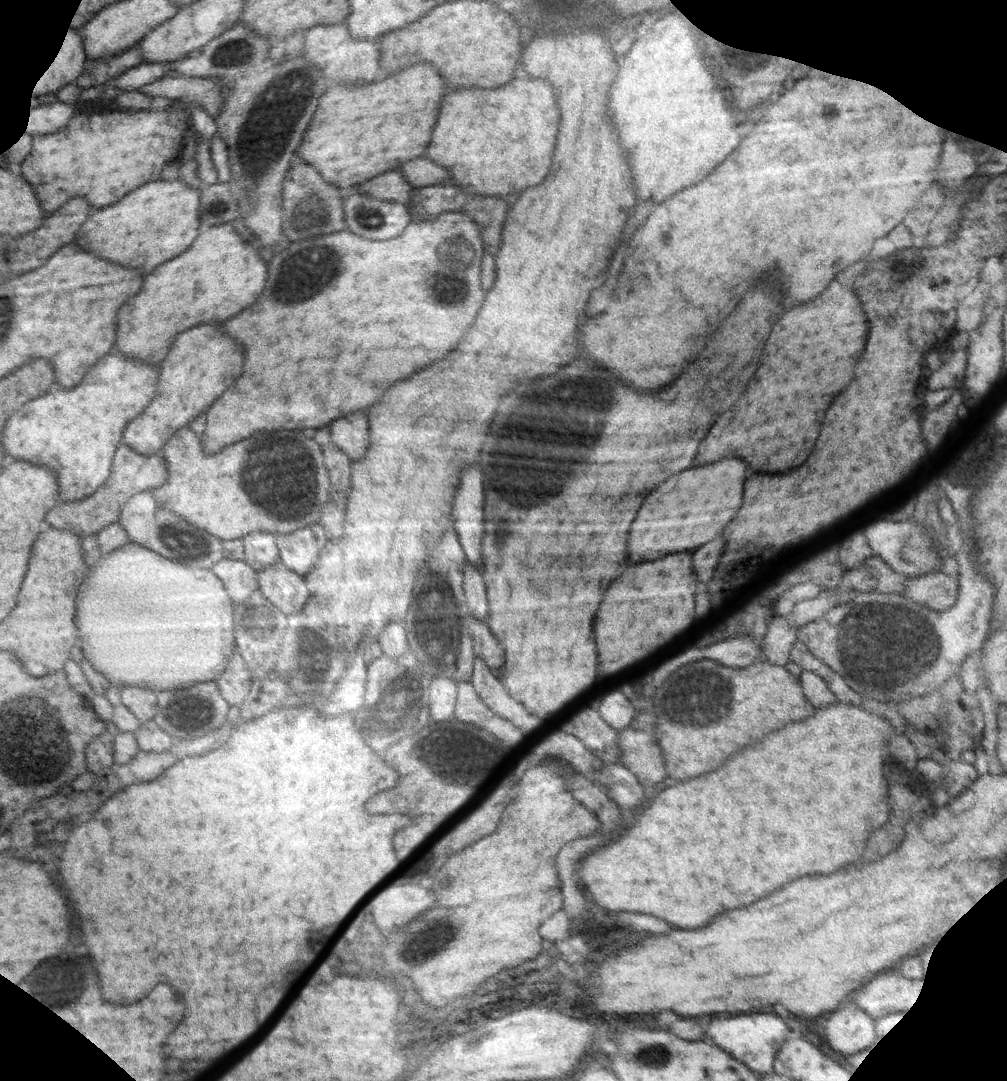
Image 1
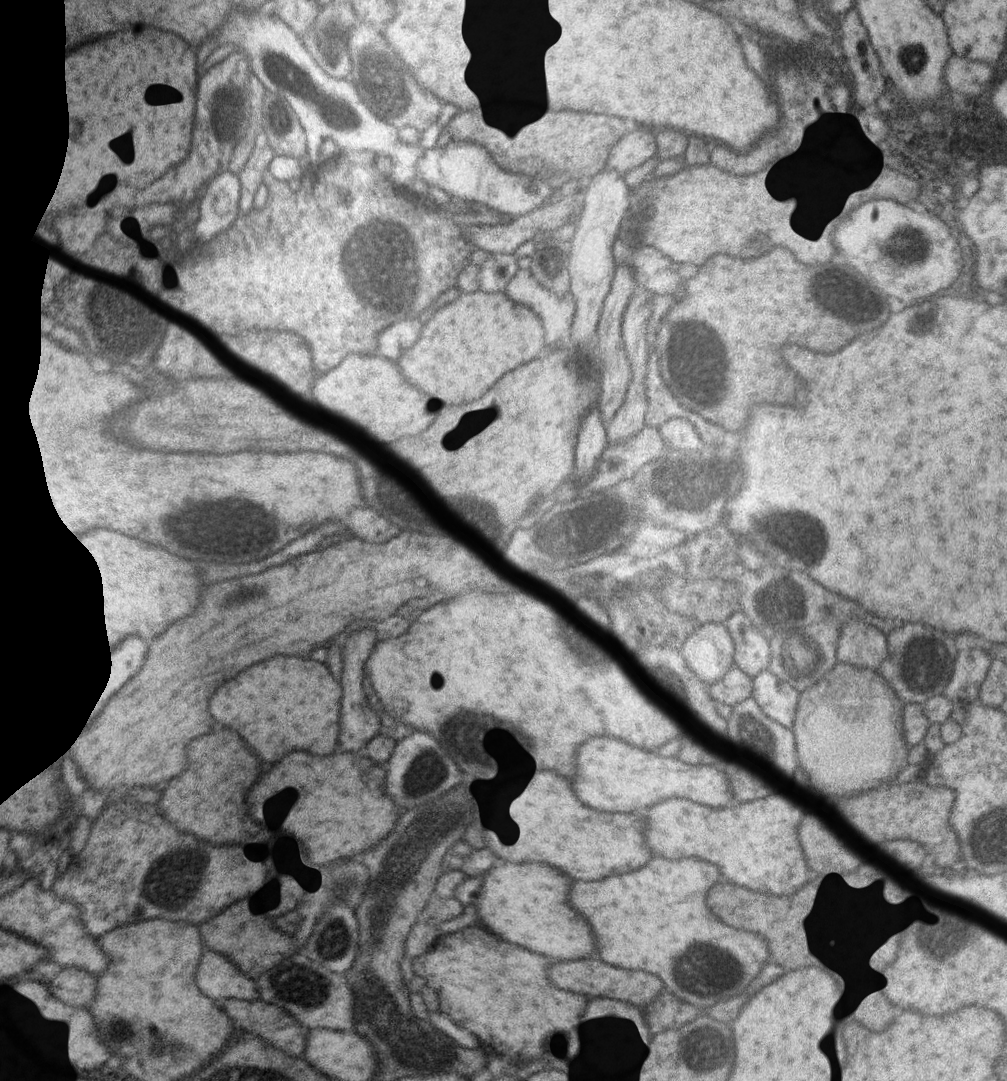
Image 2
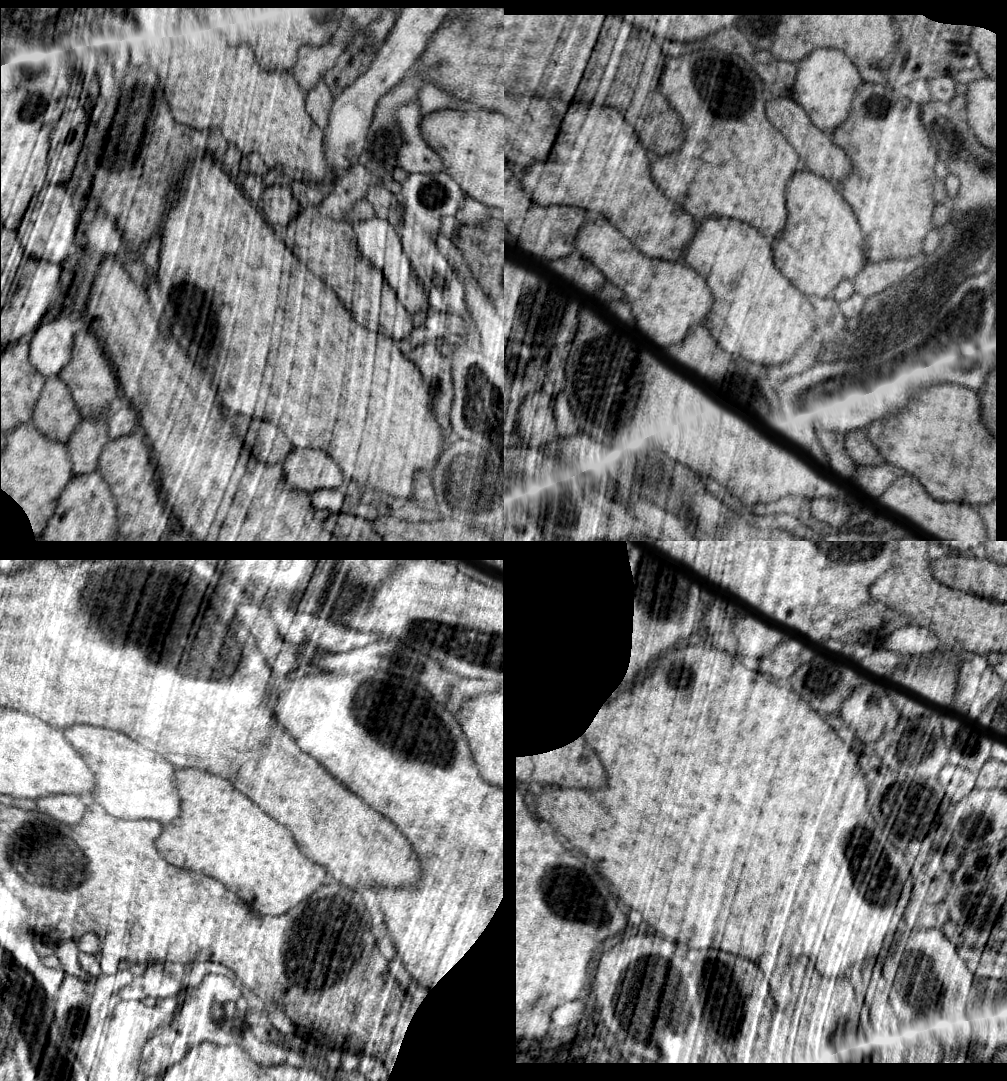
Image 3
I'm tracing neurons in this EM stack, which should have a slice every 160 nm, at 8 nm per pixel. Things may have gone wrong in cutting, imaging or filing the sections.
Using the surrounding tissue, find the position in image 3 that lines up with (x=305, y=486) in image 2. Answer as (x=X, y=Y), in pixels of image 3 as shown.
(x=293, y=700)

